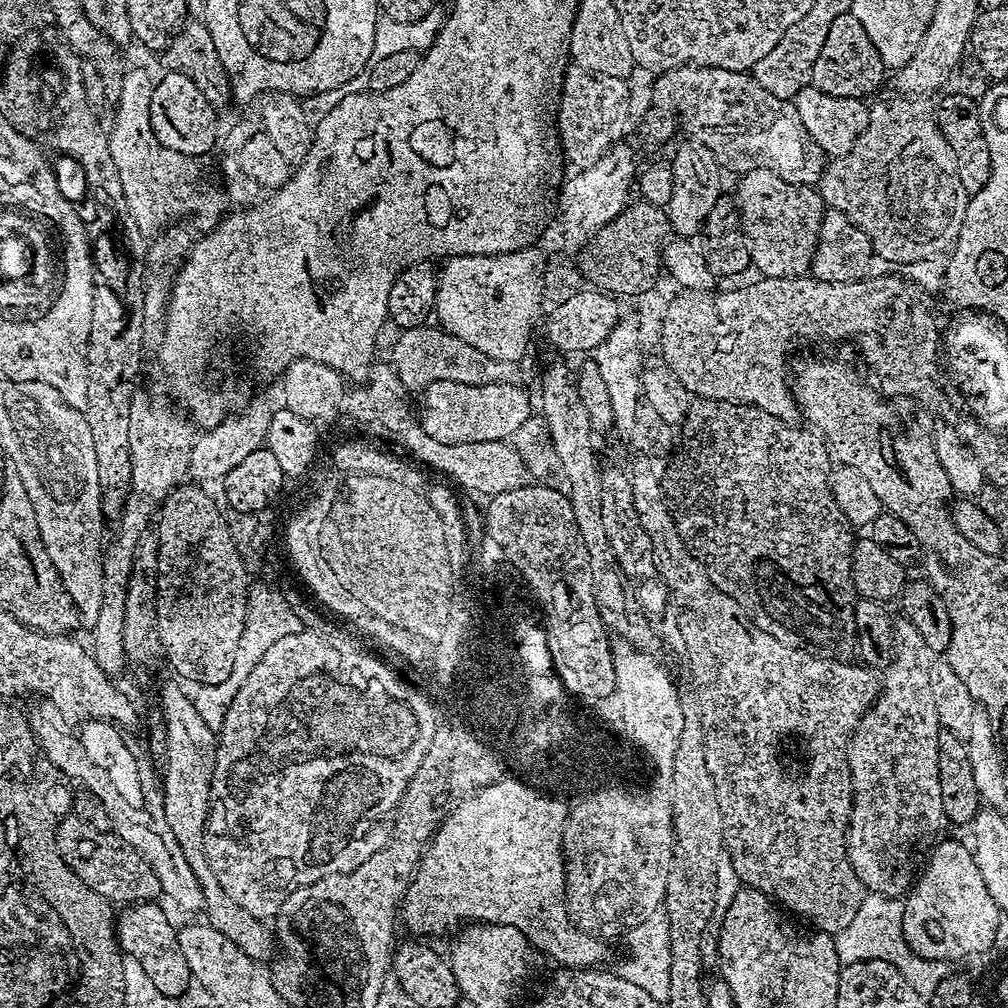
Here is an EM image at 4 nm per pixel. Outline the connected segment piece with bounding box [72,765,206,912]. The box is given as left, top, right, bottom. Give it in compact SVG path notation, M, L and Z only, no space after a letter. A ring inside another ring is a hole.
M92 765L91 768L76 768L76 774L72 780L79 782L87 791L94 792L98 798L102 798L106 810L110 810L115 831L126 843L134 846L134 850L138 850L142 858L150 862L154 874L158 874L160 891L165 897L169 896L184 912L196 912L204 908L206 890L194 876L190 862L186 862L186 854L182 854L178 846L178 838L174 838L174 830L170 830L170 822L166 822L164 801L159 795L148 794L144 805L131 807L129 802L118 794L117 787L110 782L109 775L96 765Z

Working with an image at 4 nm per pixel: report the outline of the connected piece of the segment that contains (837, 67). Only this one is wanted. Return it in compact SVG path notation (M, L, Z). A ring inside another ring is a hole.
M849 10L846 14L838 14L830 24L830 31L826 34L826 42L822 42L822 50L818 54L818 62L814 62L811 87L822 96L837 96L838 98L868 98L868 95L884 80L886 69L878 50L874 50L874 42L870 42L870 34L862 27L862 22L854 18Z

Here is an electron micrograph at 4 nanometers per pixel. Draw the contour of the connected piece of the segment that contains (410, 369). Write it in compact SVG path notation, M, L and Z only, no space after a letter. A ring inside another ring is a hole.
M432 327L403 329L392 348L391 367L409 393L423 393L431 383L443 380L466 386L484 387L503 381L508 376L506 374L510 372L509 365L500 364L494 358L486 358L482 350L474 350L474 346L462 342L462 338L450 335L443 327Z

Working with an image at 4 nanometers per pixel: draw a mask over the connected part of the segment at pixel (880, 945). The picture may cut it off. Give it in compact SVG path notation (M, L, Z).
M880 898L875 901L877 904L871 904L871 902L865 903L859 910L858 914L854 914L854 920L850 922L848 926L846 926L841 932L835 933L834 939L836 941L836 953L838 954L838 958L840 959L841 965L853 964L854 962L862 962L863 960L885 960L886 962L890 962L893 966L898 969L898 971L906 978L906 982L910 982L910 986L914 986L914 990L918 990L918 994L922 997L928 998L933 995L933 992L939 986L940 983L943 982L944 977L947 976L950 972L949 965L942 961L932 961L932 960L924 960L920 956L916 956L915 953L912 952L910 946L904 941L903 936L903 912L904 905L901 903L899 899L896 898Z

